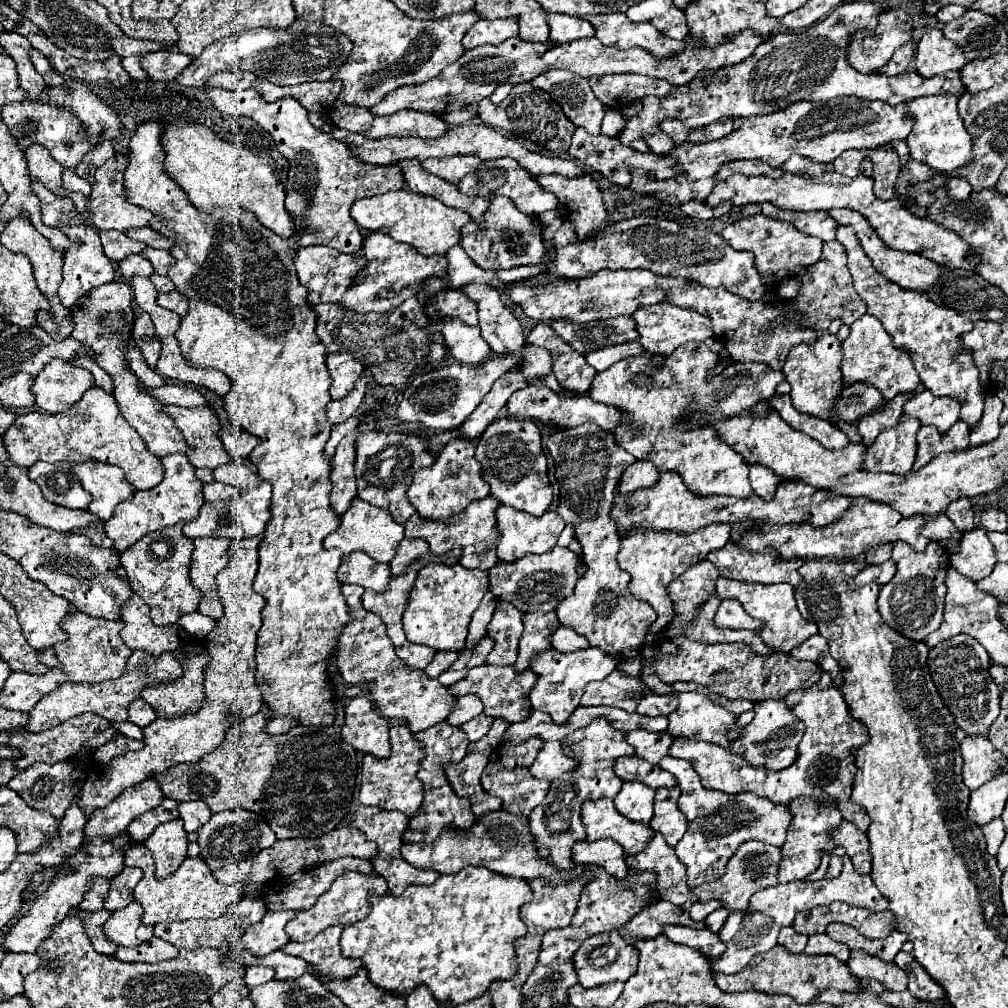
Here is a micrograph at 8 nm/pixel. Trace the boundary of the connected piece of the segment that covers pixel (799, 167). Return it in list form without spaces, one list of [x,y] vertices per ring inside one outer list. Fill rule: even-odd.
[[[790,156],[782,170],[786,172],[792,172],[792,174],[810,174],[810,176],[822,176],[826,172],[832,172],[832,164],[816,164],[816,162],[810,162],[810,158],[802,158],[802,156]]]

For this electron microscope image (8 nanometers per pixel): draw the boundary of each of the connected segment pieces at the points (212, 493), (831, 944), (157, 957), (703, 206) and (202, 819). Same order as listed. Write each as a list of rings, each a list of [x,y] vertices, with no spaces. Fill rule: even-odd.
[[[208,482],[204,484],[204,500],[214,502],[214,500],[228,500],[230,496],[234,496],[238,490],[230,484],[222,484],[222,482]]]
[[[812,934],[808,940],[808,946],[804,948],[804,954],[814,956],[814,954],[832,954],[840,962],[848,962],[850,958],[850,948],[842,946],[840,942],[834,942],[828,934]]]
[[[154,936],[154,938],[150,938],[150,942],[134,946],[130,950],[118,948],[114,956],[122,962],[160,962],[160,960],[170,960],[170,958],[178,956],[178,948],[172,946],[170,942]]]
[[[686,202],[680,206],[680,210],[696,220],[710,220],[710,218],[720,218],[726,212],[730,212],[732,206],[730,202],[722,202],[718,208],[710,208],[706,202]]]
[[[182,802],[178,810],[180,810],[180,820],[184,822],[186,832],[196,832],[212,816],[210,808],[204,802]]]

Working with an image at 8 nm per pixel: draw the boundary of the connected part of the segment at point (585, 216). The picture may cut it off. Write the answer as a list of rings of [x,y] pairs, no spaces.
[[[540,174],[540,176],[534,176],[534,180],[546,192],[556,194],[556,198],[558,198],[558,212],[562,214],[564,220],[568,220],[568,222],[572,222],[576,226],[576,232],[578,232],[580,238],[588,238],[588,236],[596,234],[608,222],[608,212],[604,208],[602,192],[598,190],[598,186],[592,180],[592,176],[582,174],[580,178],[562,178],[560,174]]]

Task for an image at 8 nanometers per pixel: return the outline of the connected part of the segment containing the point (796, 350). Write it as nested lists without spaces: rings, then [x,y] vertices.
[[[826,330],[820,332],[820,338],[814,346],[808,344],[800,344],[794,346],[788,354],[788,360],[784,364],[784,376],[792,386],[792,404],[798,412],[802,414],[810,414],[822,420],[832,422],[834,426],[838,426],[838,430],[842,430],[850,442],[858,442],[862,444],[862,436],[858,434],[858,422],[842,422],[840,418],[836,418],[834,414],[834,406],[838,402],[838,396],[842,394],[842,372],[840,372],[840,362],[842,362],[842,350],[840,350],[840,342],[836,336],[828,334]]]

